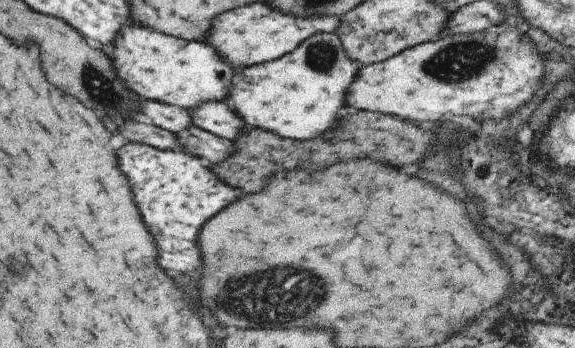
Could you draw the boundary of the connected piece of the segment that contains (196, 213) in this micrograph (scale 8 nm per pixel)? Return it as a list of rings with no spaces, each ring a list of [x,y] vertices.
[[[135,143],[121,146],[115,156],[117,166],[121,162],[121,174],[133,186],[133,202],[141,220],[157,244],[157,266],[175,272],[195,270],[201,264],[195,244],[201,224],[239,198],[241,192],[221,184],[205,162],[181,150],[159,150]]]

